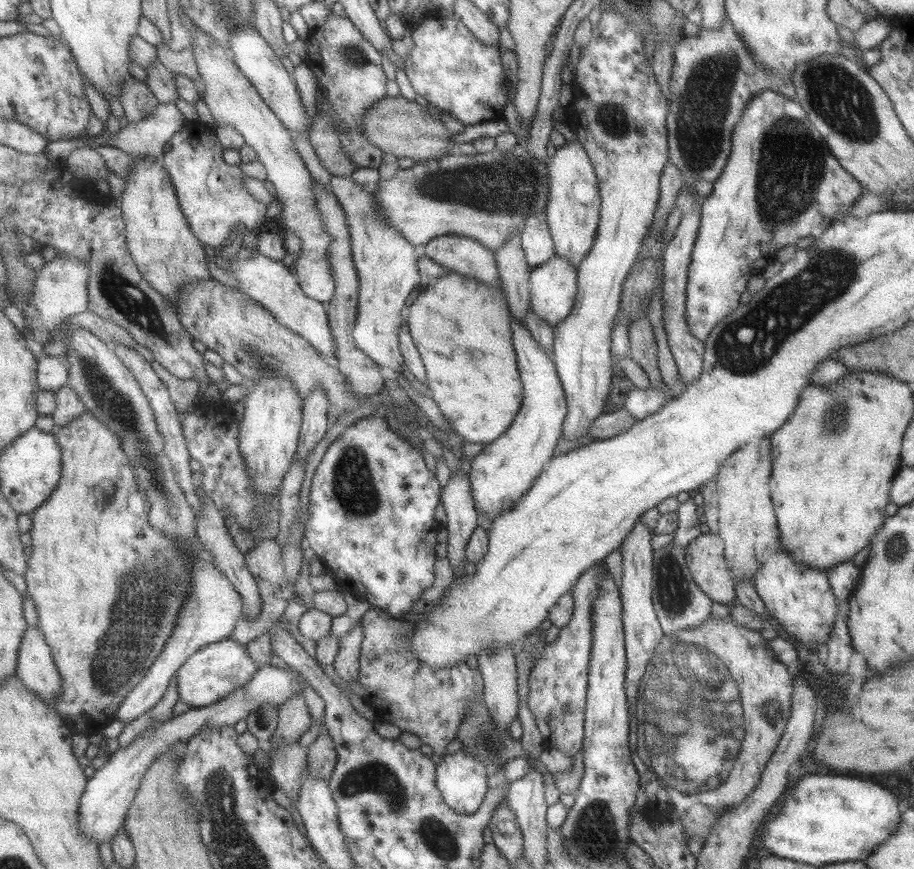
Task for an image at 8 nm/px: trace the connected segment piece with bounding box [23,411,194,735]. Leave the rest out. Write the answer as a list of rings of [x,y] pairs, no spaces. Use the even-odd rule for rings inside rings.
[[[88,411],[81,413],[71,424],[66,424],[59,432],[56,432],[55,436],[64,452],[64,472],[60,485],[49,500],[31,514],[33,523],[29,532],[33,544],[32,553],[28,559],[29,568],[23,577],[28,586],[27,593],[33,598],[37,610],[37,625],[44,632],[49,646],[52,647],[57,668],[63,679],[60,696],[56,700],[55,707],[74,733],[91,735],[101,733],[101,730],[115,719],[121,703],[144,680],[157,657],[163,652],[169,638],[172,637],[176,629],[178,612],[187,600],[188,589],[193,584],[194,554],[190,550],[186,550],[184,546],[180,546],[172,536],[159,532],[160,528],[156,528],[150,523],[149,499],[137,484],[137,477],[134,468],[130,466],[127,451],[125,451],[121,439],[114,434],[114,430],[100,422],[93,413]]]

